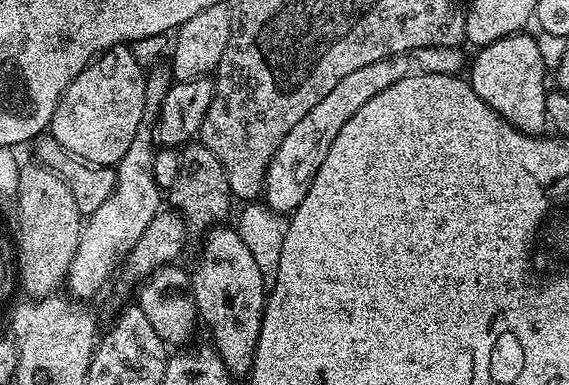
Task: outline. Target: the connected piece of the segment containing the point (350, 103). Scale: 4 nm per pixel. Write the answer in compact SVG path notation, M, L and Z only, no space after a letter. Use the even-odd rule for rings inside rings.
M422 47L421 49L409 49L405 53L397 53L389 57L381 57L381 61L372 61L362 69L353 69L337 85L333 85L333 90L324 97L322 101L317 101L289 133L285 133L285 141L273 153L273 161L269 161L269 169L265 177L262 198L266 206L278 213L290 213L301 205L305 193L309 193L309 185L313 185L313 177L317 169L321 169L321 161L325 161L325 156L329 153L329 145L333 145L333 140L337 133L341 133L341 128L345 126L345 121L365 105L365 101L377 97L377 93L389 89L397 81L405 81L405 77L421 77L422 75L459 75L459 47Z

